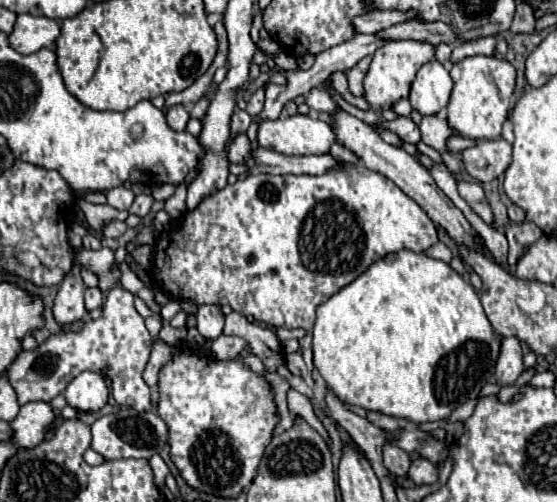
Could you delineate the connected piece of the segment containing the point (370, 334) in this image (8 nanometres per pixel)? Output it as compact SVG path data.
M402 249L398 253L390 253L384 259L372 263L358 279L354 279L350 285L342 287L336 295L332 295L326 303L322 303L316 309L316 323L314 323L314 367L320 371L320 375L324 377L324 381L328 383L328 387L336 393L336 397L340 397L348 405L364 407L366 411L380 411L380 413L392 415L392 417L402 417L402 419L408 419L412 423L428 423L428 421L448 419L450 413L456 407L460 407L468 399L474 399L480 393L480 389L488 381L492 381L494 365L496 365L496 359L500 355L500 343L502 343L500 335L492 329L490 321L486 319L482 303L480 303L476 291L472 289L472 285L468 281L464 281L444 261L432 259L432 257L424 255L424 253L414 253L414 251Z

